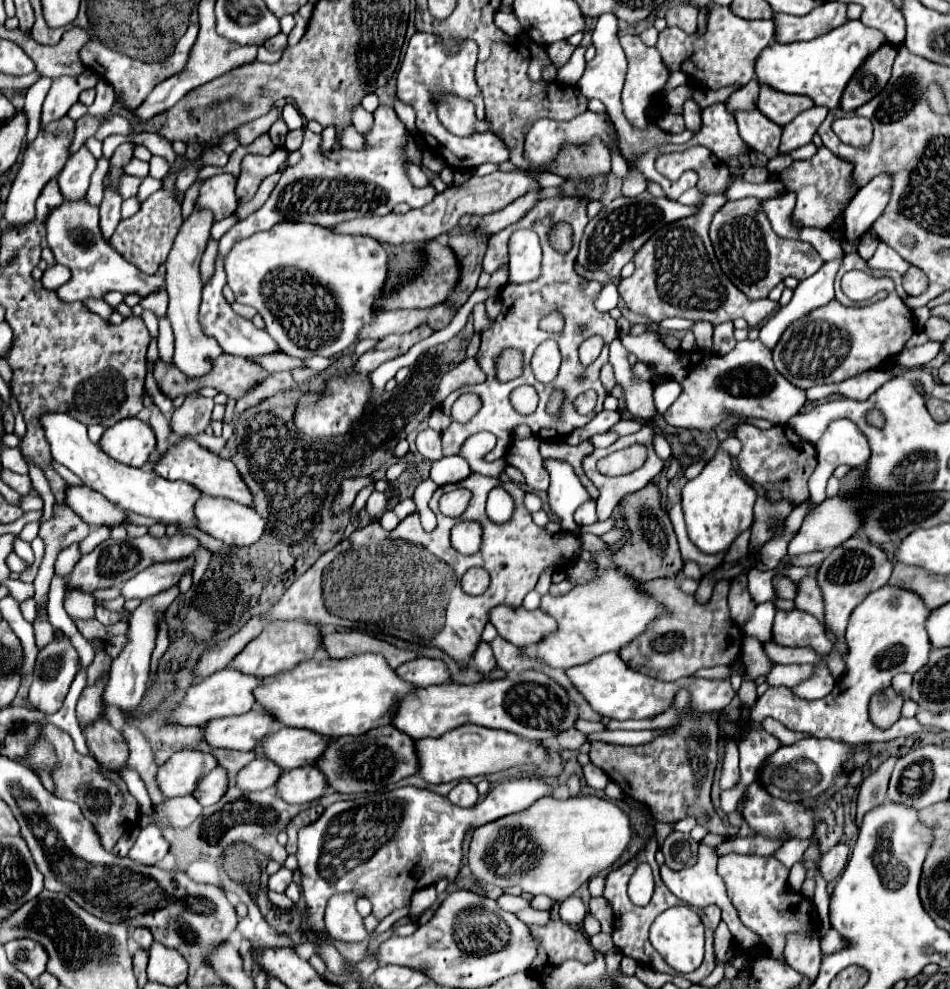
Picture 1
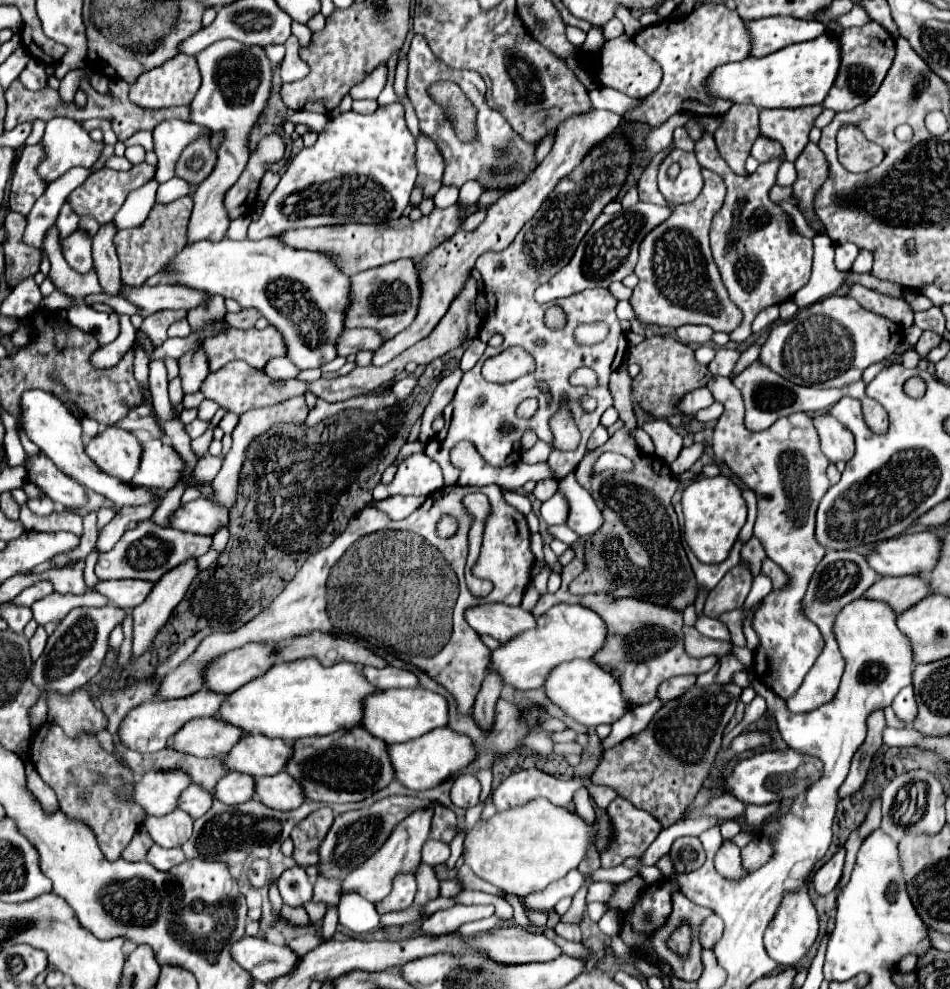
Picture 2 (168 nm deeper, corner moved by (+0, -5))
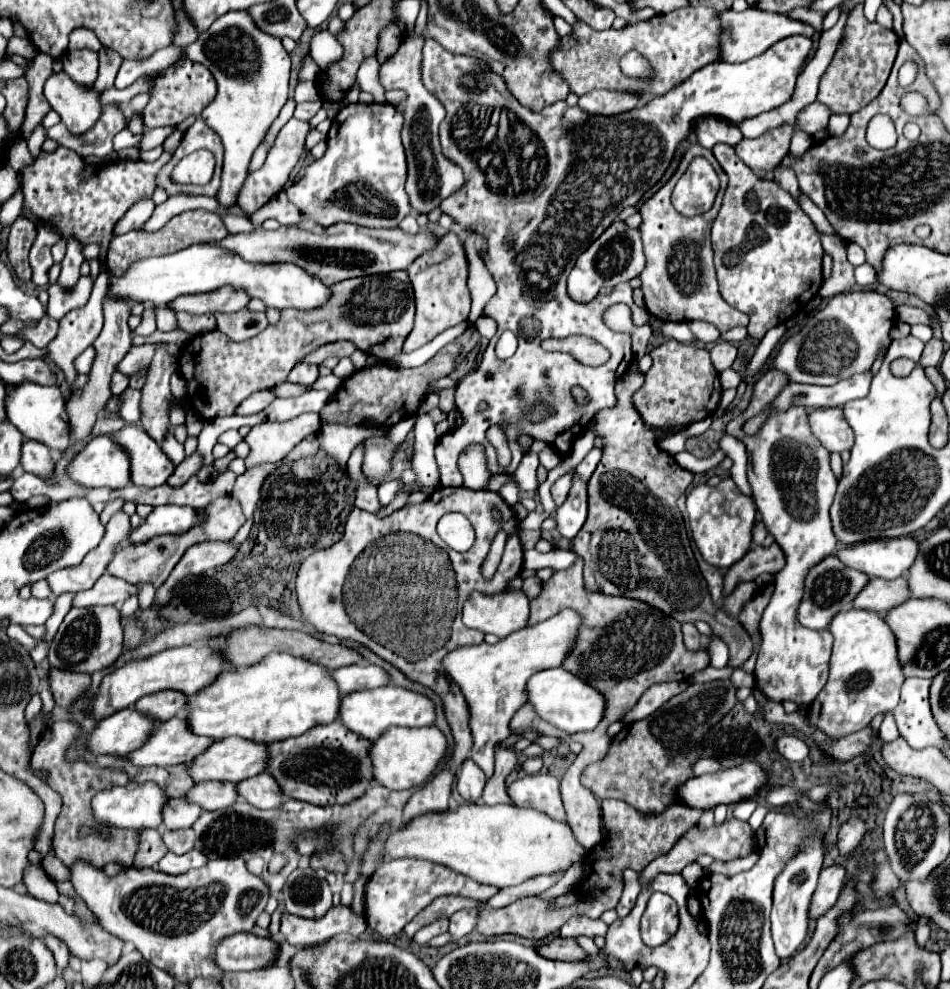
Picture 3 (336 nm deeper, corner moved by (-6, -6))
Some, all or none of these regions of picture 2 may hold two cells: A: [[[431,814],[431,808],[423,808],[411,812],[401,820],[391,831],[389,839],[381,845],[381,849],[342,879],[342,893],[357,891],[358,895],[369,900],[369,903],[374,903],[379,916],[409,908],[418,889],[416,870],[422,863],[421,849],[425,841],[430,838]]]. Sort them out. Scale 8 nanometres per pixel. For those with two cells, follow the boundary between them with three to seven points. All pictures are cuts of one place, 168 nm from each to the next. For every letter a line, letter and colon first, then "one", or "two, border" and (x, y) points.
A: two, border (415, 871), (398, 872), (392, 878), (390, 892), (383, 899), (377, 900), (374, 903)

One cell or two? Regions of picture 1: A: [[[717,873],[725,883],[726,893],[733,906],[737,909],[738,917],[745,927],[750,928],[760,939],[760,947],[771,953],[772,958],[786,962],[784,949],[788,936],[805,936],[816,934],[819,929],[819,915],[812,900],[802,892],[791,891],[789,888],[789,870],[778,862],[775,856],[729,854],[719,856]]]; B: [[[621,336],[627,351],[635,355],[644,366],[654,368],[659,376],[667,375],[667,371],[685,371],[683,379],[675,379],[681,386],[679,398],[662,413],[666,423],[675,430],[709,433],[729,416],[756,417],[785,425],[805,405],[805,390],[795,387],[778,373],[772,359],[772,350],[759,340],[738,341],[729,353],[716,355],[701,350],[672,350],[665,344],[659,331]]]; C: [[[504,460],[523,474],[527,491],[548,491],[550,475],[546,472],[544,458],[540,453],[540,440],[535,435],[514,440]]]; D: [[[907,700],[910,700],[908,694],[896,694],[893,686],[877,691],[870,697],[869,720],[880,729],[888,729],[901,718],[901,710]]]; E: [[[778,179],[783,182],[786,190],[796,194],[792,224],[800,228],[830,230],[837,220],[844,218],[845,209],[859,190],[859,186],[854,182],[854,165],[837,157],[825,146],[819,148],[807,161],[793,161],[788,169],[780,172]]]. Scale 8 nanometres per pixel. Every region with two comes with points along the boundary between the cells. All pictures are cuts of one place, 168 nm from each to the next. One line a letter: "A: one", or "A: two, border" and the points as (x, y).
A: one
B: one
C: one
D: one
E: one

